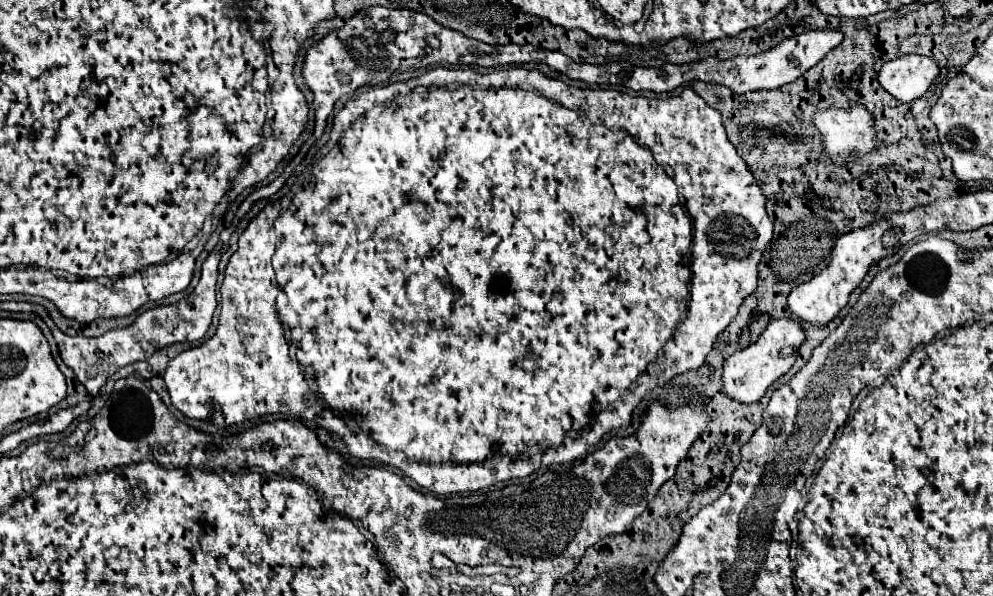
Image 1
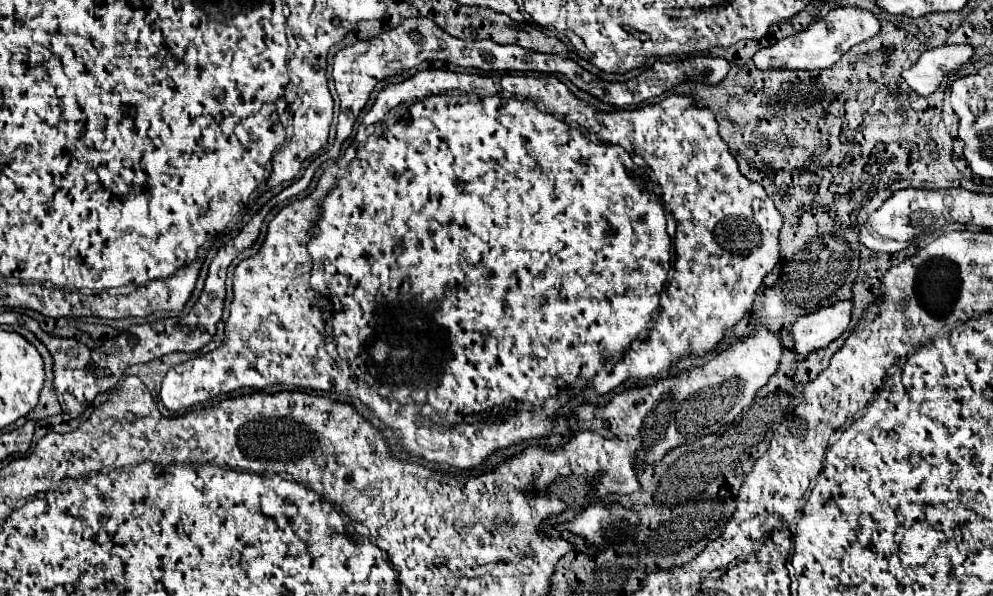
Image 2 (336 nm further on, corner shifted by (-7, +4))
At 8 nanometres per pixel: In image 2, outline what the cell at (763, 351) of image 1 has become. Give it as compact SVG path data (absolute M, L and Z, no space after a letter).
M837 301L831 307L799 317L799 321L791 329L795 353L809 355L811 351L823 349L831 341L841 337L841 333L849 327L851 307L853 301Z

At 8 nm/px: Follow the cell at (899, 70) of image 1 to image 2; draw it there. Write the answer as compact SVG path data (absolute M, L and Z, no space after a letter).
M943 45L937 49L925 51L911 69L903 71L903 79L913 91L927 97L939 87L941 79L949 71L959 69L971 57L973 57L971 45Z

